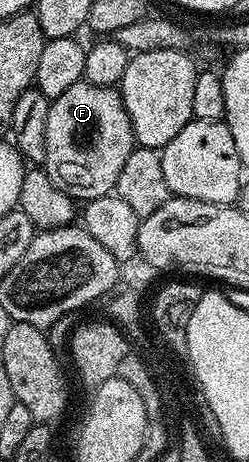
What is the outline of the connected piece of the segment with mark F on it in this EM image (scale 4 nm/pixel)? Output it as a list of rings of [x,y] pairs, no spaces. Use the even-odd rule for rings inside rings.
[[[82,81],[52,101],[49,120],[45,120],[45,160],[41,166],[49,180],[69,197],[100,198],[116,189],[121,170],[136,146],[122,93],[114,86]]]

